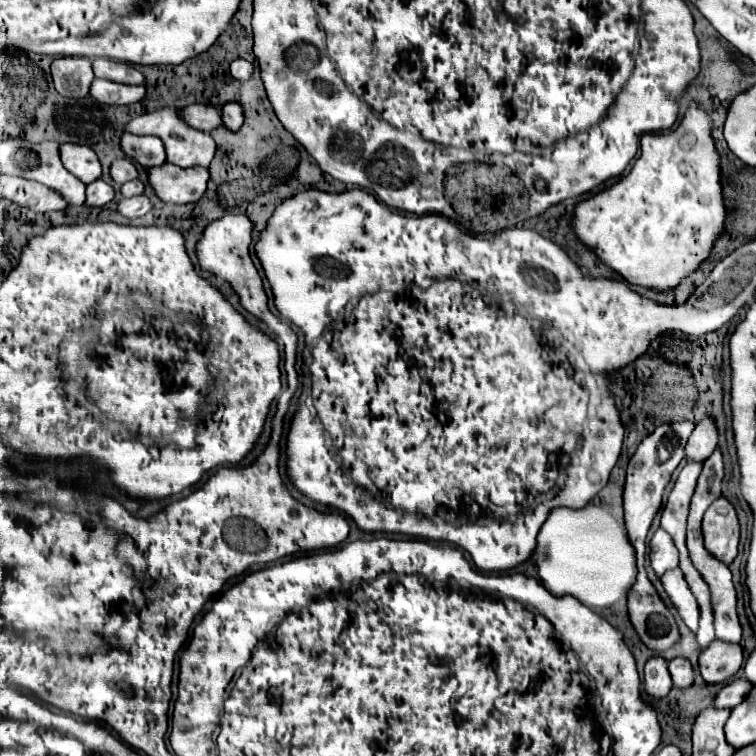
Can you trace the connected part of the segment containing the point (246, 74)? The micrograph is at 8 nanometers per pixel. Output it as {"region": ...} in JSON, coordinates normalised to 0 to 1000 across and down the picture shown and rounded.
{"region":[[[315,77],[315,79],[310,79],[310,82],[304,85],[304,95],[307,95],[307,101],[310,101],[312,106],[323,108],[323,106],[328,106],[328,103],[336,98],[336,85],[328,82],[328,79]]]}

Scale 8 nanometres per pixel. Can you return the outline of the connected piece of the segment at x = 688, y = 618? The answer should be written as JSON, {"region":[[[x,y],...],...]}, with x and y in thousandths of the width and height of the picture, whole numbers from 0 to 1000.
{"region":[[[899,751],[884,754],[873,767],[876,767],[889,799],[897,804],[905,825],[915,836],[921,836],[923,833],[923,820],[926,820],[926,804],[921,799],[921,791],[915,788],[915,780],[910,778],[910,770],[905,767],[905,759],[899,757]]]}

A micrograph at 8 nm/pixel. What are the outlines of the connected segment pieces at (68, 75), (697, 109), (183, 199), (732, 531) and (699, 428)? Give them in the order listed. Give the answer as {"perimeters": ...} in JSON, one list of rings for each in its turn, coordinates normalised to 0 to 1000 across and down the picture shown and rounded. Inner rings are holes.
{"perimeters":[[[[74,77],[69,82],[69,106],[87,130],[111,130],[122,114],[124,95],[119,77]]],[[[915,135],[913,140],[915,143],[907,146],[905,159],[899,161],[894,175],[854,175],[849,180],[847,209],[831,233],[820,235],[807,249],[799,249],[775,265],[767,265],[757,278],[755,299],[762,317],[783,328],[794,349],[810,354],[831,376],[868,384],[873,389],[892,386],[899,370],[929,352],[929,347],[939,339],[944,323],[958,310],[958,294],[963,286],[963,275],[958,270],[952,201],[942,183],[942,156],[923,135]]],[[[214,217],[198,225],[198,243],[206,251],[206,259],[217,267],[249,270],[265,265],[272,254],[275,225],[265,220],[233,222],[233,217]]],[[[950,659],[934,675],[929,688],[931,722],[955,743],[968,746],[976,733],[979,690],[971,667],[963,659]]],[[[944,550],[929,553],[921,561],[915,577],[910,579],[907,603],[913,608],[921,608],[921,611],[934,608],[944,598],[944,593],[950,590],[950,579],[952,579],[952,571],[950,571],[950,563],[947,563]]]]}

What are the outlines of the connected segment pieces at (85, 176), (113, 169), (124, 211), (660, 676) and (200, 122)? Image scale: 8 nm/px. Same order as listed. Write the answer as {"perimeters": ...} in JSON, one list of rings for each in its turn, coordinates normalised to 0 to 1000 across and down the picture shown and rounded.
{"perimeters":[[[[82,190],[79,209],[98,233],[111,238],[111,243],[119,243],[135,233],[135,217],[119,193]]],[[[159,209],[159,212],[151,212],[151,214],[148,214],[148,220],[146,220],[146,230],[148,230],[151,241],[164,243],[164,241],[169,241],[169,238],[183,235],[183,222],[180,222],[180,217],[177,217],[175,212],[169,212],[169,209]]],[[[190,257],[185,259],[177,259],[177,262],[164,262],[159,270],[156,270],[156,280],[167,288],[183,288],[183,286],[190,286],[193,280],[201,278],[201,267],[198,262],[193,262]]],[[[862,868],[852,881],[852,910],[862,913],[862,923],[878,923],[886,910],[889,899],[884,894],[884,873],[876,868]]],[[[254,138],[254,140],[246,140],[243,148],[238,148],[238,151],[243,153],[243,159],[254,169],[262,169],[270,175],[278,175],[288,167],[296,167],[294,146],[288,140],[280,140],[280,138]]]]}

